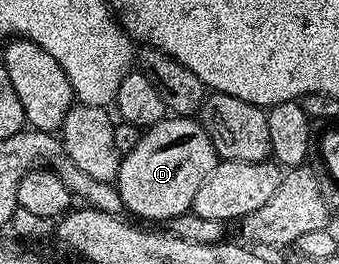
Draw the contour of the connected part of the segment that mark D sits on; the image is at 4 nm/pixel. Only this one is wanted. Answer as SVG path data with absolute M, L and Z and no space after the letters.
M167 115L143 131L136 150L123 155L116 187L123 209L130 211L131 217L169 222L193 209L196 190L204 186L204 178L220 162L205 123L196 121L189 116Z

